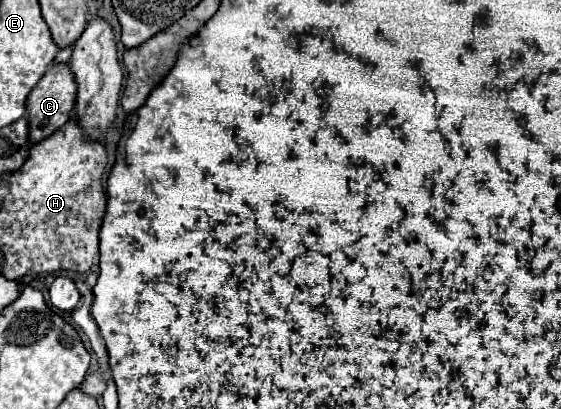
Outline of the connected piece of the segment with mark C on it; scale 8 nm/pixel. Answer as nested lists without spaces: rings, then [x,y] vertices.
[[[52,64],[46,70],[46,74],[42,76],[42,80],[28,94],[28,106],[26,106],[28,128],[30,128],[28,142],[36,144],[36,142],[52,136],[60,126],[64,126],[70,120],[74,102],[76,102],[76,82],[70,72],[70,66],[68,64]]]

